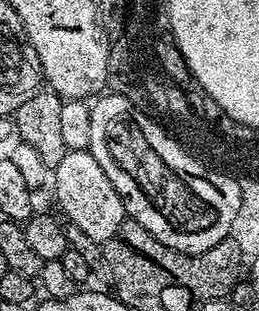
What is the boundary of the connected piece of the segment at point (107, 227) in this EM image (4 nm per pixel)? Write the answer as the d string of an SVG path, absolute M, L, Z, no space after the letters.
M66 151L63 161L52 168L51 187L57 190L57 203L62 211L60 214L87 233L92 241L103 245L109 239L117 238L127 218L125 206L119 193L115 193L115 185L111 185L107 173L103 173L99 161L95 161L90 151Z

